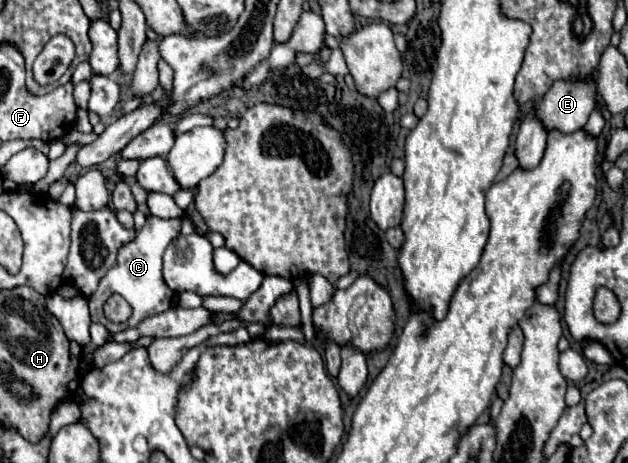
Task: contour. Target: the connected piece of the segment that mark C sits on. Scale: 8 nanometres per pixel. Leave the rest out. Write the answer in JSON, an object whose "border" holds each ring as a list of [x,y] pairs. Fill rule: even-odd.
{"border":[[[147,216],[145,224],[137,232],[137,236],[117,250],[115,266],[111,266],[107,270],[107,274],[101,278],[97,290],[91,294],[89,310],[91,310],[91,320],[93,322],[103,324],[109,332],[123,332],[127,328],[135,328],[145,318],[161,314],[161,312],[167,312],[171,308],[173,292],[171,292],[171,288],[167,288],[167,284],[165,284],[165,280],[161,276],[161,256],[163,256],[165,248],[169,246],[169,242],[179,234],[179,230],[181,230],[181,218],[165,220],[165,218],[157,218],[157,216]],[[113,292],[121,294],[133,308],[131,318],[125,324],[121,324],[121,326],[105,324],[107,318],[103,314],[103,304]]]}

